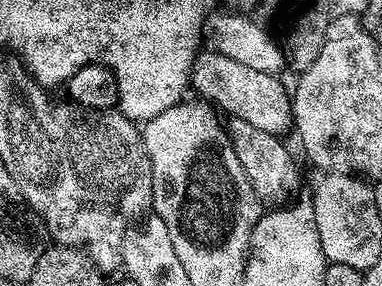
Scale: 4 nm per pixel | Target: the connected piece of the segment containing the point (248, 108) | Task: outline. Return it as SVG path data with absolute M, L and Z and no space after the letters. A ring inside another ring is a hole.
M208 50L203 53L210 78L200 84L195 91L200 96L209 96L217 100L233 117L250 122L250 126L258 126L258 130L284 134L294 124L292 96L284 89L279 75L271 72L250 70L250 66L242 66L242 62L234 62L234 58L226 58L220 52Z

